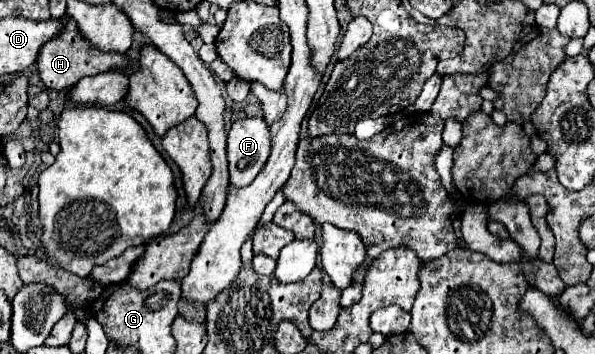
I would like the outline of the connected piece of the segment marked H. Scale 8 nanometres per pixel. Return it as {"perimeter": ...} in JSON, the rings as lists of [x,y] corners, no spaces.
{"perimeter":[[[67,19],[67,31],[63,31],[63,35],[59,35],[59,39],[53,39],[51,43],[43,45],[43,51],[39,53],[37,59],[37,67],[39,67],[39,75],[41,81],[55,91],[61,89],[69,89],[75,87],[75,83],[79,83],[79,79],[89,77],[89,75],[99,75],[105,73],[109,69],[127,69],[129,67],[129,59],[123,53],[115,53],[115,51],[97,51],[79,31],[77,23],[73,19]]]}

